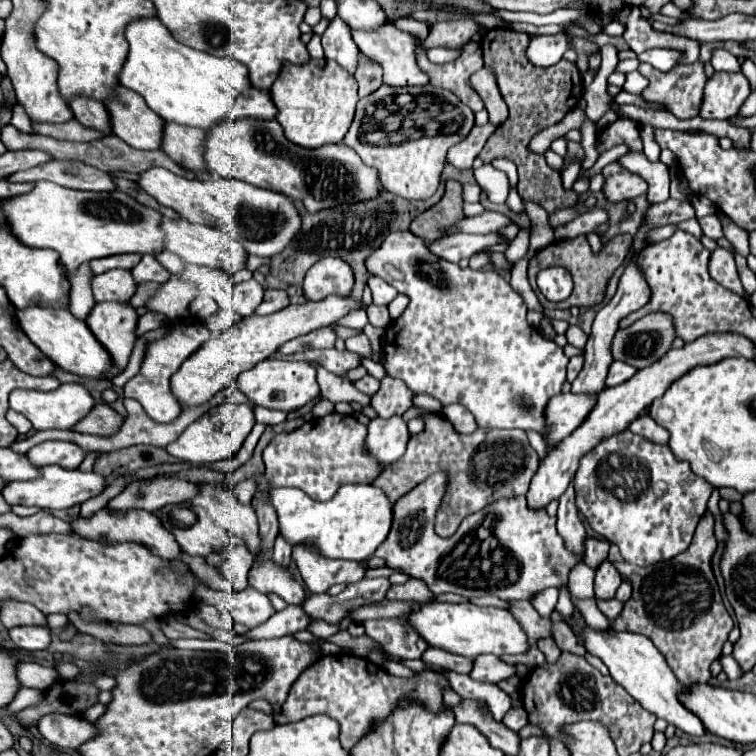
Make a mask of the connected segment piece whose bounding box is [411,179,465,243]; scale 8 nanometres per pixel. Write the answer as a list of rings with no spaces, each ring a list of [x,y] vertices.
[[[447,179],[445,183],[445,195],[443,199],[427,209],[423,215],[417,215],[411,223],[411,233],[417,237],[427,239],[427,243],[433,243],[435,239],[443,237],[443,229],[451,227],[459,219],[463,219],[463,199],[453,197],[453,179]]]

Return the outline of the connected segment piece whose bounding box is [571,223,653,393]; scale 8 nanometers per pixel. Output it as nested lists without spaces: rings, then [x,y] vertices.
[[[643,223],[639,225],[639,231],[633,239],[633,255],[619,279],[619,287],[615,297],[597,313],[595,321],[593,321],[593,331],[589,335],[587,347],[585,347],[585,365],[579,373],[579,377],[573,381],[573,393],[597,393],[605,389],[605,377],[607,377],[607,367],[613,361],[611,359],[611,337],[615,337],[615,331],[619,329],[619,321],[625,319],[629,313],[641,309],[649,299],[651,299],[651,289],[647,287],[647,281],[643,279],[643,271],[639,271],[639,265],[635,263],[635,255],[639,255],[639,251],[643,251],[643,247],[649,247],[649,231],[653,227],[643,227]]]

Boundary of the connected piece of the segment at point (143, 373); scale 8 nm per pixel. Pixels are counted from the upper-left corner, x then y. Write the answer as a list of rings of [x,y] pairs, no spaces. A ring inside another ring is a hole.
[[[175,323],[177,327],[171,327],[171,331],[167,335],[163,335],[157,341],[147,343],[145,347],[145,359],[141,363],[139,373],[127,381],[125,389],[125,397],[137,399],[143,409],[147,411],[147,415],[157,421],[157,423],[171,423],[173,419],[179,417],[181,413],[181,405],[175,399],[173,391],[171,391],[171,375],[181,367],[181,363],[193,355],[193,351],[197,351],[209,337],[211,331],[207,327],[203,327],[203,323]]]

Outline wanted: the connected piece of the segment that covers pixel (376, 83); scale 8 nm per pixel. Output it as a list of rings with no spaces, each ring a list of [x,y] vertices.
[[[359,55],[359,67],[355,79],[359,83],[359,97],[367,97],[383,85],[383,71],[375,63],[369,63],[363,55]]]

